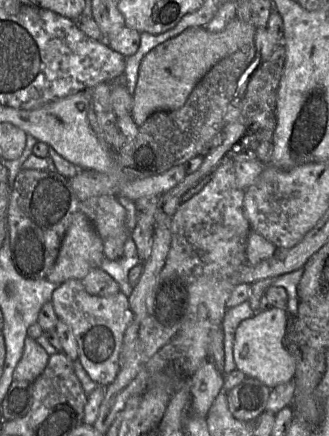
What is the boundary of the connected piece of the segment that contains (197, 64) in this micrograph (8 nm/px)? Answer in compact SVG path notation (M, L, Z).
M235 17L220 32L210 32L205 27L188 28L178 36L149 51L140 64L138 81L133 94L131 115L136 125L141 126L156 111L176 110L183 106L195 85L215 64L242 48L254 45L255 33L256 28L253 25Z

